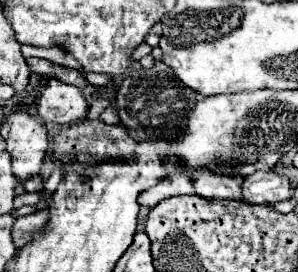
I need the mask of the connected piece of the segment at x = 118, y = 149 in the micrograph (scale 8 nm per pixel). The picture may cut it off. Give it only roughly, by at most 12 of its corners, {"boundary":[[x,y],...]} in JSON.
{"boundary":[[82,120],[50,146],[64,154],[130,158],[136,142],[124,126]]}

